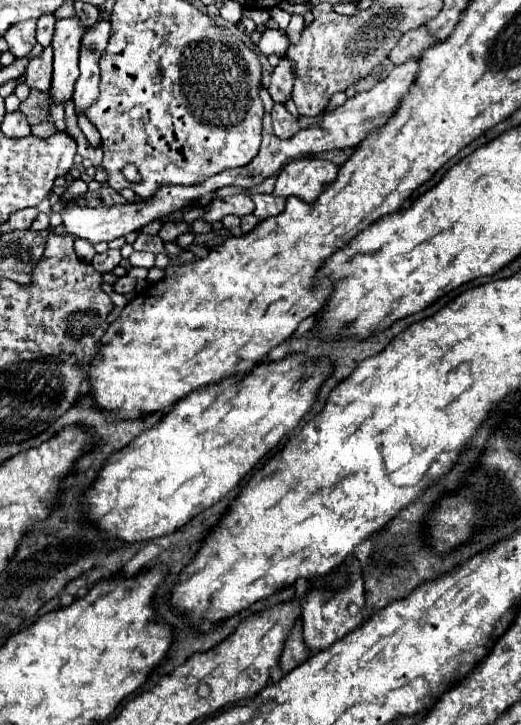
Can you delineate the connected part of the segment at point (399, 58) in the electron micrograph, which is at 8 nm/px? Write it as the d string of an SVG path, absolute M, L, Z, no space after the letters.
M420 26L418 30L410 30L392 48L390 60L394 64L404 64L410 58L418 58L422 54L422 50L428 48L430 44L434 44L434 42L436 40L434 40L434 36L430 36L430 30L426 26Z

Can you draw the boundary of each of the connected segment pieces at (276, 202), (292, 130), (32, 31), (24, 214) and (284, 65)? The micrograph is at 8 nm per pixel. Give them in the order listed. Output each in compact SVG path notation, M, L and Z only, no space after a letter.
M252 194L252 200L256 204L254 214L260 220L280 214L282 208L286 206L286 200L282 200L282 196L274 196L274 194Z
M274 104L274 108L272 108L272 126L274 126L274 134L278 138L290 138L300 130L298 120L286 110L284 104Z
M24 20L14 24L12 28L8 28L8 32L4 34L6 42L8 42L8 50L16 56L22 58L26 56L32 46L36 44L36 22L34 20Z
M26 208L26 210L18 210L14 212L14 216L10 216L8 220L8 230L26 230L30 228L32 220L38 216L36 208Z
M280 58L278 66L272 72L272 82L268 88L274 102L286 102L290 98L294 76L294 62L290 58Z

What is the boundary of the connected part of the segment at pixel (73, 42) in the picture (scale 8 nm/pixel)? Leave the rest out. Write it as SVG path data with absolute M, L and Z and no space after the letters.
M56 18L56 28L52 36L54 48L54 78L52 78L52 98L56 102L66 102L72 98L74 82L78 78L78 52L80 40L86 28L78 24L78 18Z

